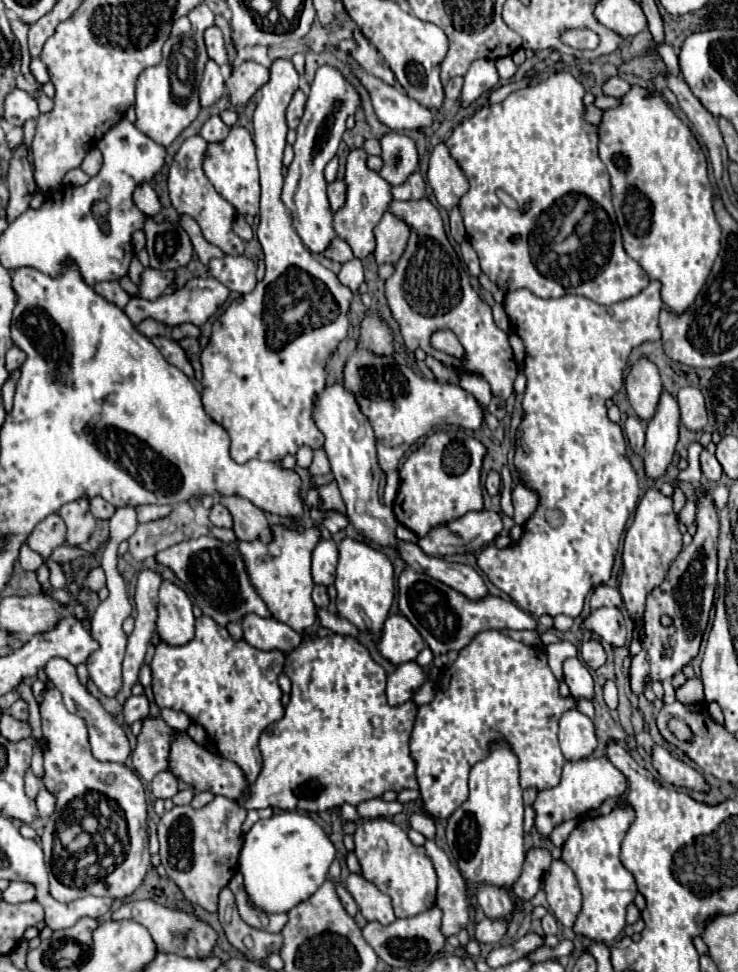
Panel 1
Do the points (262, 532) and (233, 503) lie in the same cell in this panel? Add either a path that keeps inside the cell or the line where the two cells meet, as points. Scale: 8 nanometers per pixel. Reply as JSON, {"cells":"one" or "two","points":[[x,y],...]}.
{"cells":"one","points":[[246,519]]}

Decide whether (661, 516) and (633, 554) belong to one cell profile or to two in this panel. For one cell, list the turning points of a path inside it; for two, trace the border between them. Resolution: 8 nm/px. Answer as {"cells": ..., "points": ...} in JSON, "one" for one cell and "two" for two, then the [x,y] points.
{"cells":"one","points":[[651,538]]}

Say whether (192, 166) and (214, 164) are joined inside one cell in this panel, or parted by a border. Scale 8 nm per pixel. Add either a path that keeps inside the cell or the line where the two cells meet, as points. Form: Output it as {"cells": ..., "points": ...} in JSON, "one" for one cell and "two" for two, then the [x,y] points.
{"cells":"two","points":[[208,143],[206,159],[204,160],[204,172],[212,186],[236,208],[237,215]]}

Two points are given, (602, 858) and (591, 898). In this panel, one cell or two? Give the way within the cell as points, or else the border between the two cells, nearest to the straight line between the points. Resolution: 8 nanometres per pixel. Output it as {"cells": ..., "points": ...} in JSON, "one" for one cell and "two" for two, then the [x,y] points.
{"cells":"one","points":[[594,863],[594,896]]}

